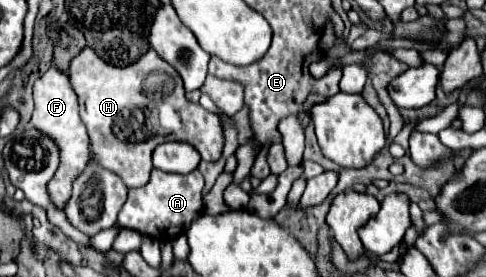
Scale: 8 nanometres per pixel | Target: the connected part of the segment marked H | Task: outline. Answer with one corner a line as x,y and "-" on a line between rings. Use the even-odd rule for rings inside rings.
86,47
72,59
68,73
80,101
80,117
90,135
94,161
118,173
128,187
148,183
152,151
164,141
186,141
206,161
222,155
224,135
218,117
186,99
182,77
154,49
132,65
114,67

